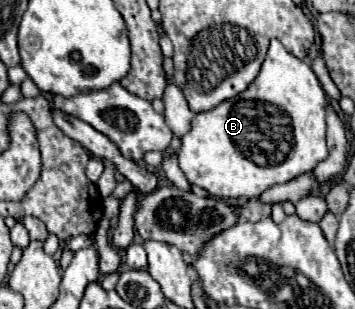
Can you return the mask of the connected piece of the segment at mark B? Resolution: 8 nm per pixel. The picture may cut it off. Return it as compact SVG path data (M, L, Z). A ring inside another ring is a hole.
M270 40L266 60L256 80L238 96L224 100L208 112L200 112L192 120L192 130L182 138L178 162L190 184L210 192L214 198L252 200L274 184L288 182L298 174L310 172L318 162L326 160L326 94L312 72L300 58L292 56L280 40Z

